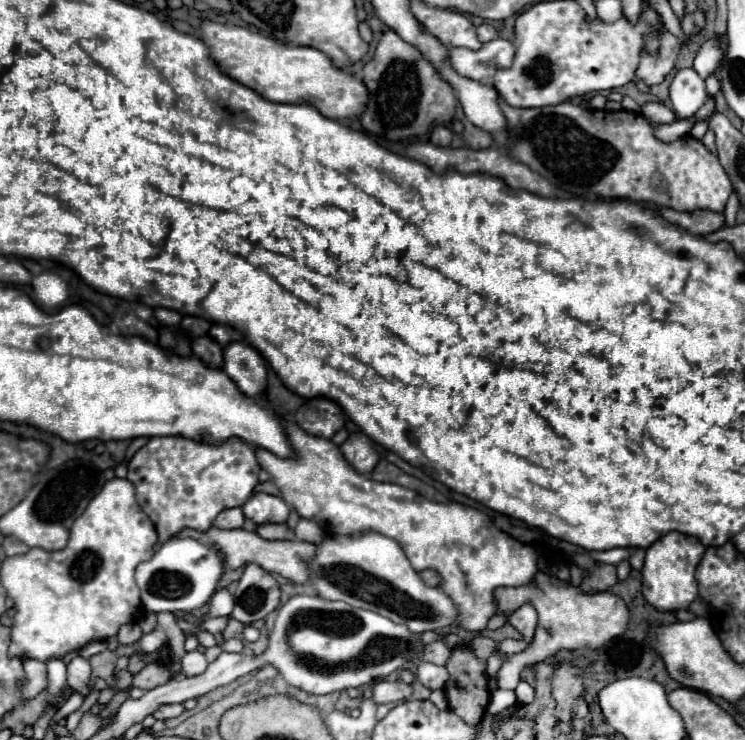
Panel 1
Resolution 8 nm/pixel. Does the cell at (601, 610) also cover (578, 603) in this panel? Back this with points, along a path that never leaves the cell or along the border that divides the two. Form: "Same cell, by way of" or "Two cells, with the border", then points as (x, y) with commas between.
Same cell, by way of (590, 609)

